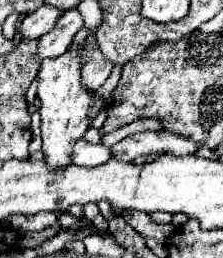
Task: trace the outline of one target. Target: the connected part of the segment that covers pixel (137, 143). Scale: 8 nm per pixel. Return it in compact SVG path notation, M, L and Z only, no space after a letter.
M160 130L160 132L140 132L134 136L128 136L122 142L114 144L110 150L114 158L132 162L142 154L162 154L162 152L168 152L174 156L194 154L198 150L198 144L178 134L172 134L168 130Z

